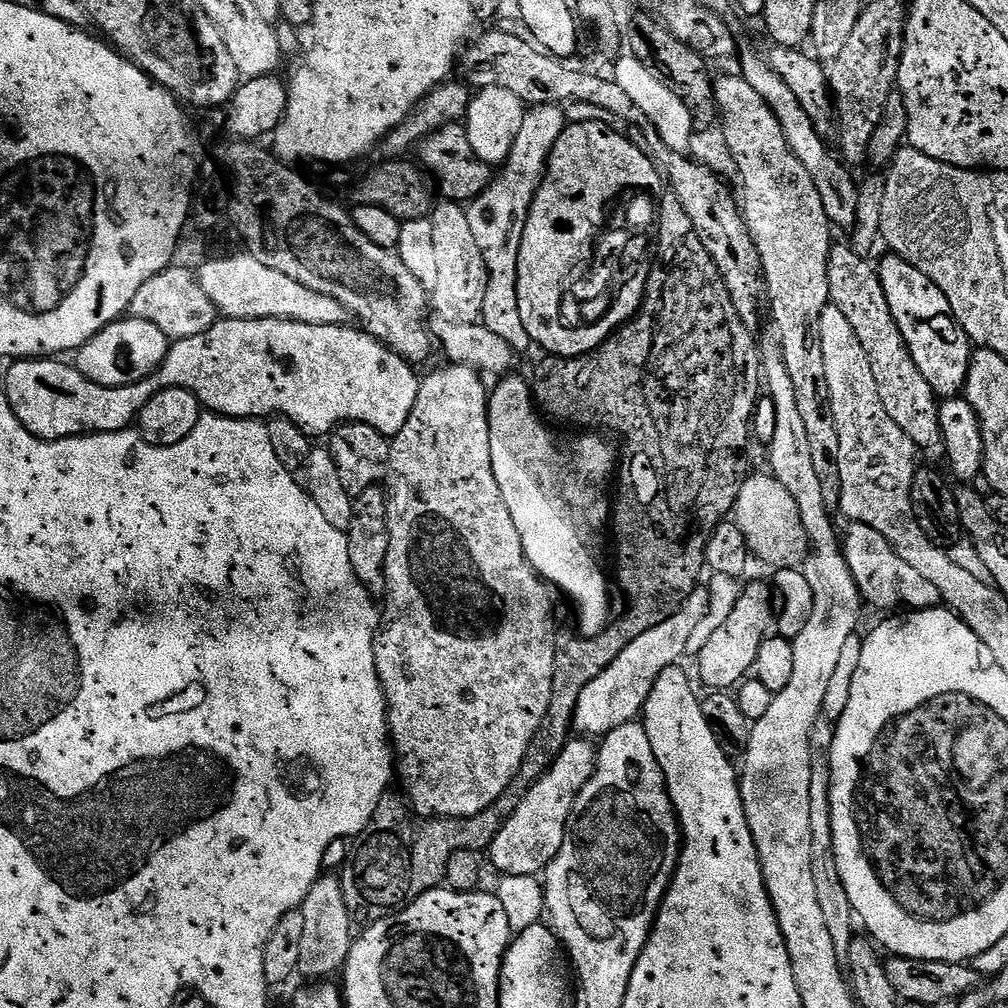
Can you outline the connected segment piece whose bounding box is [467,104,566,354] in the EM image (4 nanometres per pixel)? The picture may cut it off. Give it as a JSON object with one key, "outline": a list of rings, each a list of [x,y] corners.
{"outline":[[[559,104],[529,107],[524,114],[522,130],[518,130],[518,138],[514,138],[514,150],[510,150],[500,170],[504,172],[497,171],[488,189],[467,205],[470,231],[478,242],[478,250],[482,250],[488,271],[482,322],[516,354],[533,347],[526,326],[522,326],[522,314],[518,314],[518,250],[528,211],[544,178],[544,169],[548,167],[548,156],[565,130],[564,112]]]}

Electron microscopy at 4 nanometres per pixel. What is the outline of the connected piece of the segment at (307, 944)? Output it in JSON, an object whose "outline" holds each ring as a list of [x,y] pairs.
{"outline":[[[321,874],[310,886],[306,898],[301,902],[298,909],[302,914],[302,938],[298,953],[297,973],[302,977],[309,976],[309,981],[320,982],[325,978],[332,978],[332,975],[339,973],[344,967],[348,957],[348,951],[352,948],[354,931],[352,923],[354,917],[346,906],[346,900],[342,894],[340,876],[328,876]]]}

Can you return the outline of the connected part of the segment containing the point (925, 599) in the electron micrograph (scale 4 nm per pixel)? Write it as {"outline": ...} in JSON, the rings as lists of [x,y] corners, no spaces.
{"outline":[[[855,522],[847,525],[848,533],[843,533],[842,547],[844,557],[850,566],[850,574],[854,574],[854,582],[860,591],[860,599],[865,605],[873,604],[876,608],[892,608],[895,604],[905,604],[908,610],[919,610],[922,608],[934,608],[941,603],[938,588],[929,582],[910,562],[898,558],[894,546],[865,524]]]}

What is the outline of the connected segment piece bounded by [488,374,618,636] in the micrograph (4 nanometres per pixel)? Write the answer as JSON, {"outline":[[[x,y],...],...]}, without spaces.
{"outline":[[[508,374],[503,378],[497,379],[495,381],[494,387],[491,389],[489,398],[488,398],[488,421],[490,422],[490,462],[492,463],[492,469],[494,470],[494,478],[498,478],[498,490],[502,490],[502,502],[506,502],[506,510],[510,510],[510,518],[514,518],[514,526],[518,530],[518,534],[522,538],[522,550],[526,554],[526,558],[530,562],[530,566],[534,569],[536,573],[539,574],[541,580],[547,582],[553,589],[561,588],[562,591],[565,592],[566,595],[569,596],[570,599],[576,603],[576,612],[580,615],[580,628],[578,628],[579,635],[582,636],[596,636],[599,632],[603,632],[605,628],[608,627],[610,623],[610,615],[608,616],[608,580],[610,584],[610,576],[604,573],[604,532],[606,536],[606,529],[610,524],[610,492],[608,496],[608,483],[613,483],[614,473],[618,468],[618,452],[612,449],[612,444],[608,440],[603,440],[603,435],[597,434],[595,431],[588,430],[583,434],[584,436],[555,436],[554,433],[551,432],[550,429],[547,428],[546,425],[543,424],[545,421],[542,419],[541,413],[538,411],[533,398],[532,398],[532,390],[527,379],[524,380],[520,376],[516,376],[517,374]]]}

